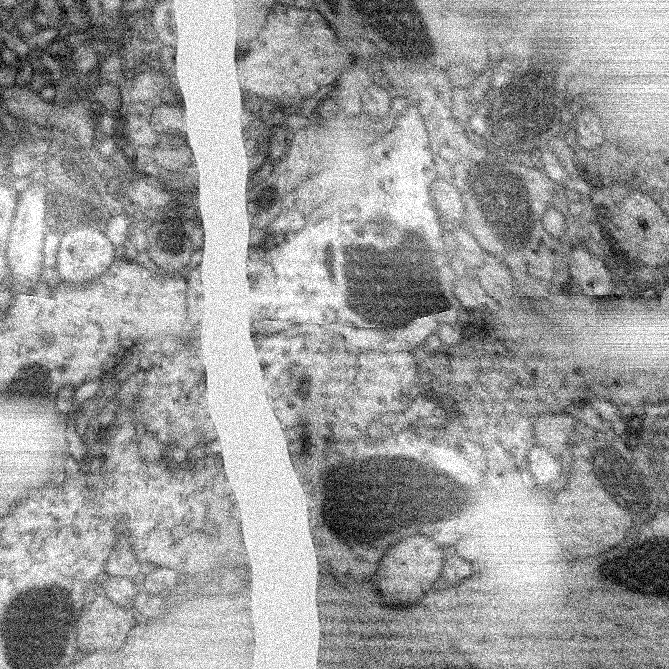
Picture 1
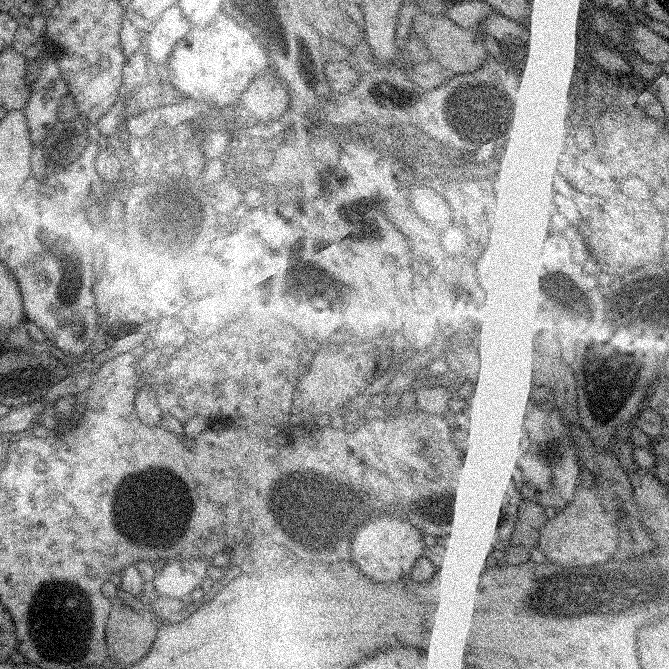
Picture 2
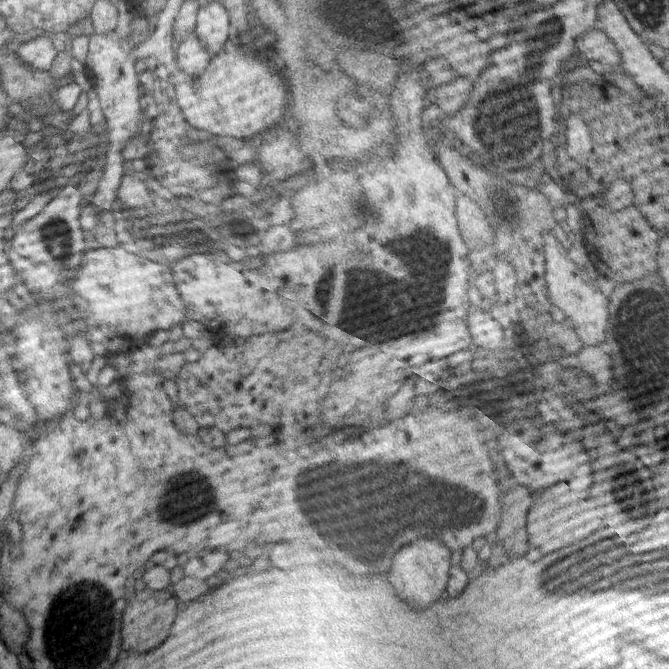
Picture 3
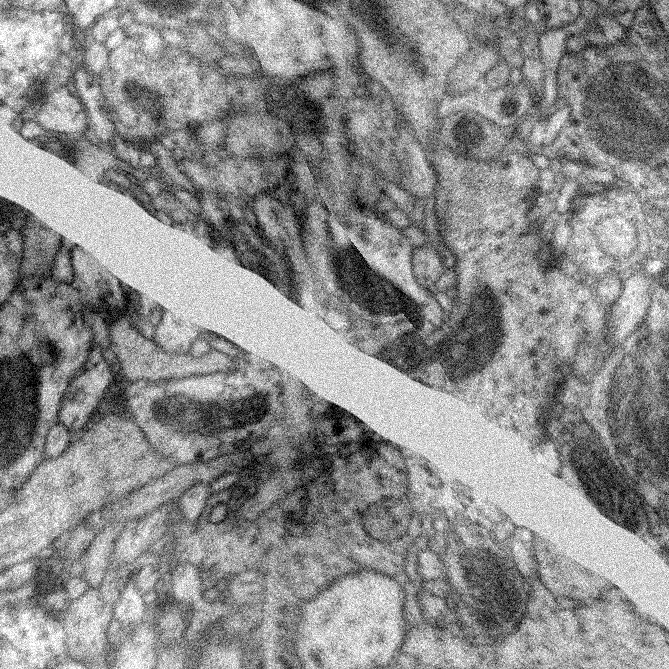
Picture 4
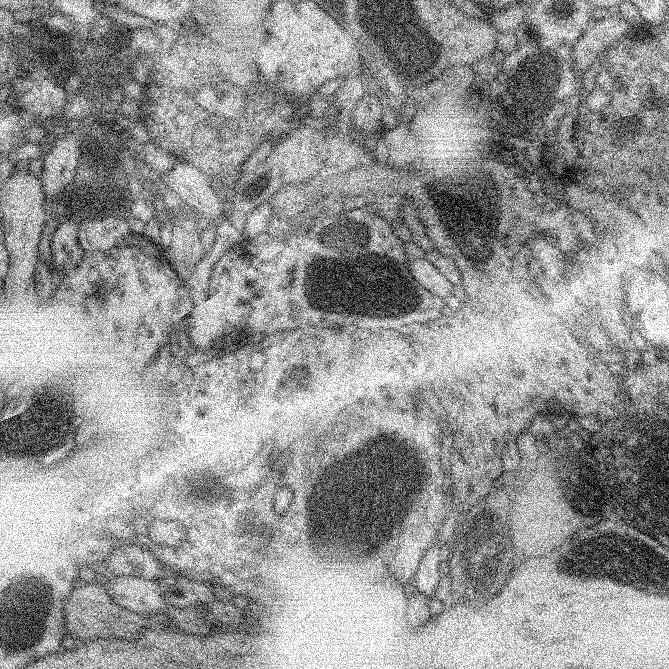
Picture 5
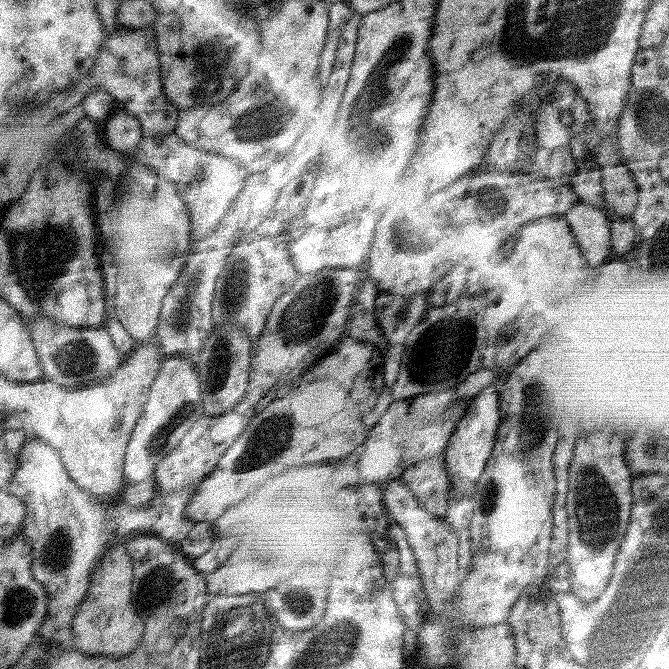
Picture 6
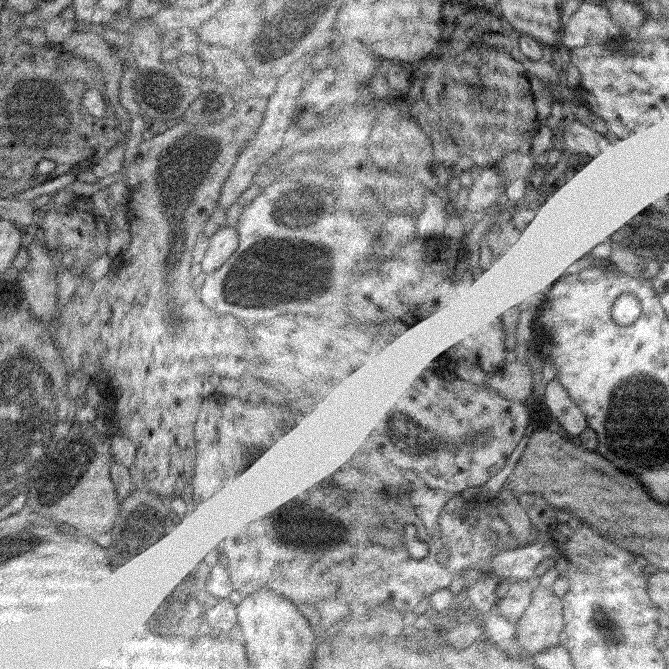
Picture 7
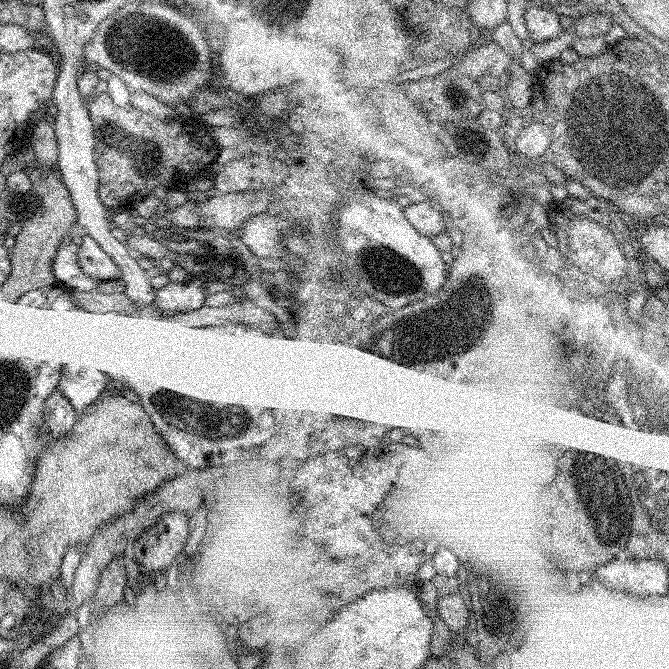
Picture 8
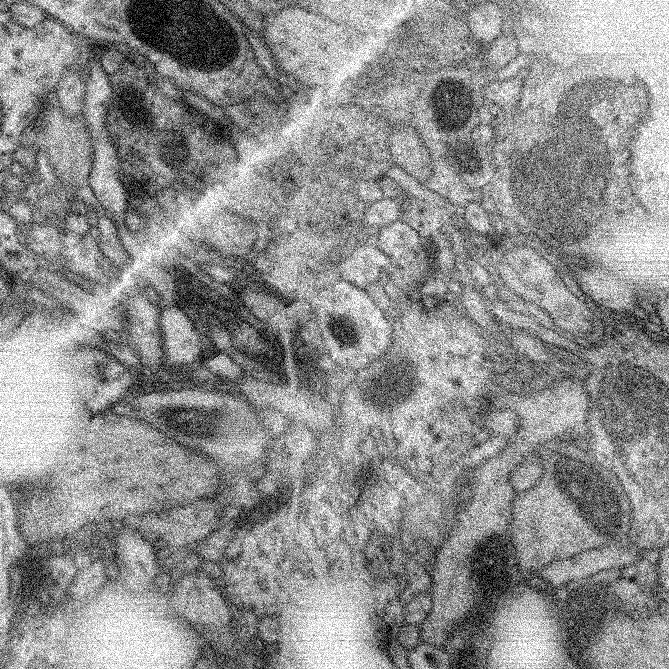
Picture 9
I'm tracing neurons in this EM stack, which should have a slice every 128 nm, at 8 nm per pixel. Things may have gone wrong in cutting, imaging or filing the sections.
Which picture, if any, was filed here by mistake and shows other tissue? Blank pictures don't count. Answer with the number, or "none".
6

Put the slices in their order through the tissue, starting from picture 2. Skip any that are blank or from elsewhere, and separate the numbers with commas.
2, 3, 1, 5, 7, 4, 8, 9

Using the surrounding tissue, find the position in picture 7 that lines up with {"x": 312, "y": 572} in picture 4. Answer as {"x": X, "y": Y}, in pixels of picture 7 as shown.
{"x": 323, "y": 611}

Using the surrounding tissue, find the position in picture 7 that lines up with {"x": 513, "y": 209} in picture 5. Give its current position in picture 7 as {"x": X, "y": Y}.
{"x": 137, "y": 178}

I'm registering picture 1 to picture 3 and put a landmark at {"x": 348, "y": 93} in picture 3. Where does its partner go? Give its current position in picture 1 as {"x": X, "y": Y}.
{"x": 378, "y": 78}

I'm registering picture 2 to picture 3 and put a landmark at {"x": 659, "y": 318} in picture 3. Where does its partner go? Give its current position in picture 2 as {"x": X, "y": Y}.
{"x": 653, "y": 320}

